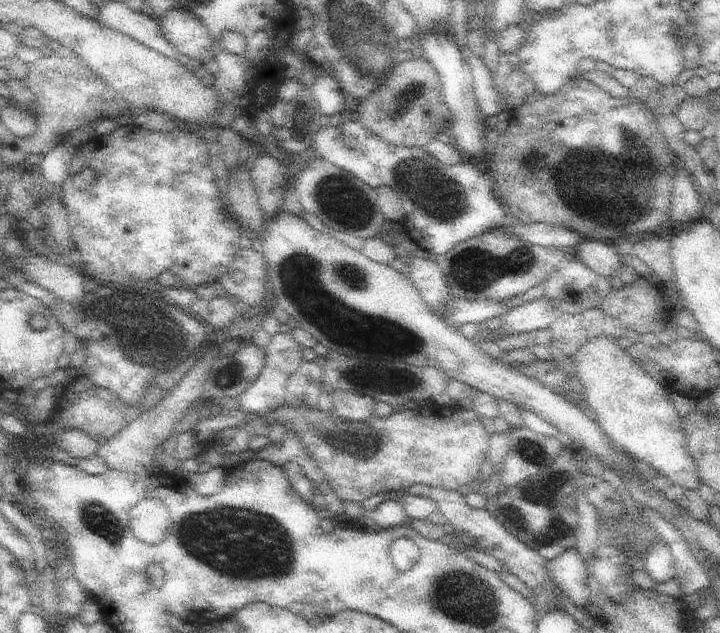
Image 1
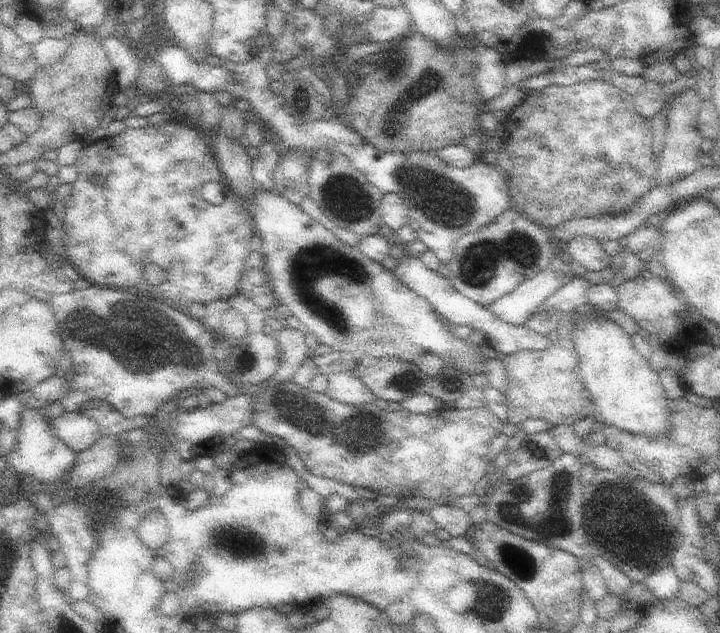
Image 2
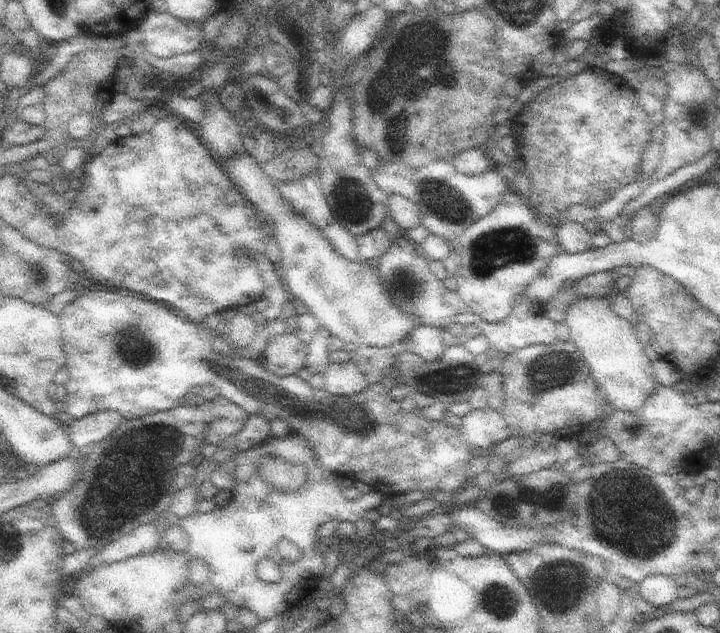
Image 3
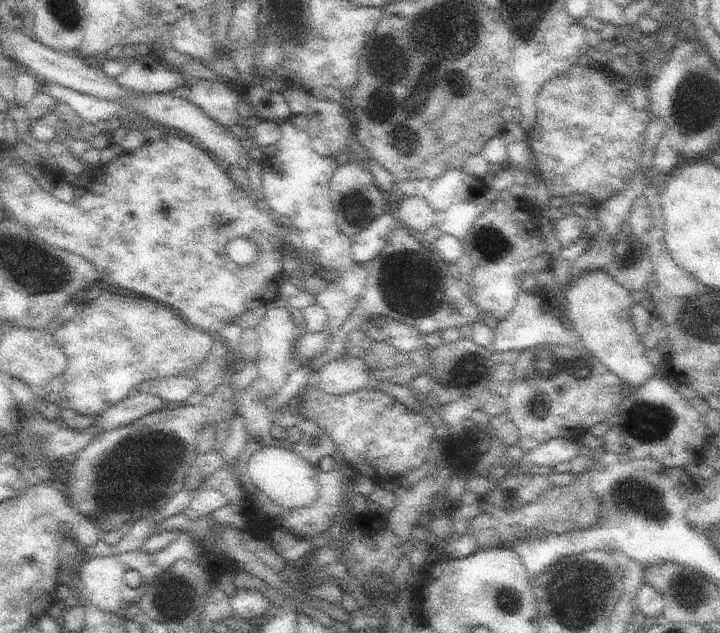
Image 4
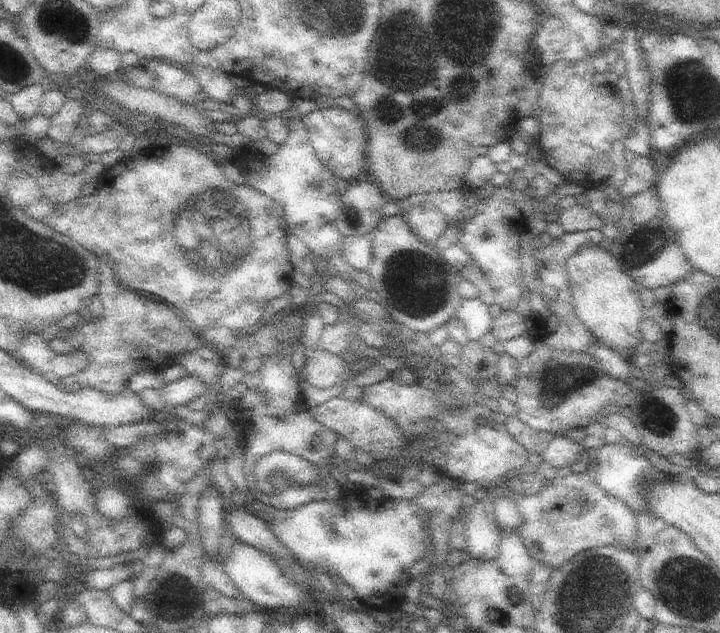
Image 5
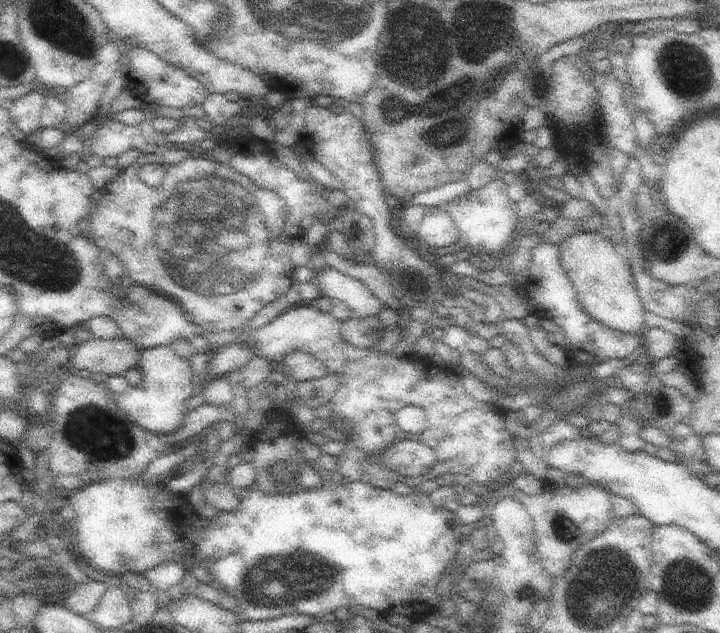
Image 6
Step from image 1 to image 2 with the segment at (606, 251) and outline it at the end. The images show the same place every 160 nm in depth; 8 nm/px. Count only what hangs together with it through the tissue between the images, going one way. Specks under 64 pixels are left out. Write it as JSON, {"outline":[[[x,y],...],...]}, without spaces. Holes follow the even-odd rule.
{"outline":[[[587,234],[568,238],[567,254],[588,271],[600,272],[611,266],[611,256],[604,251],[599,240]]]}

